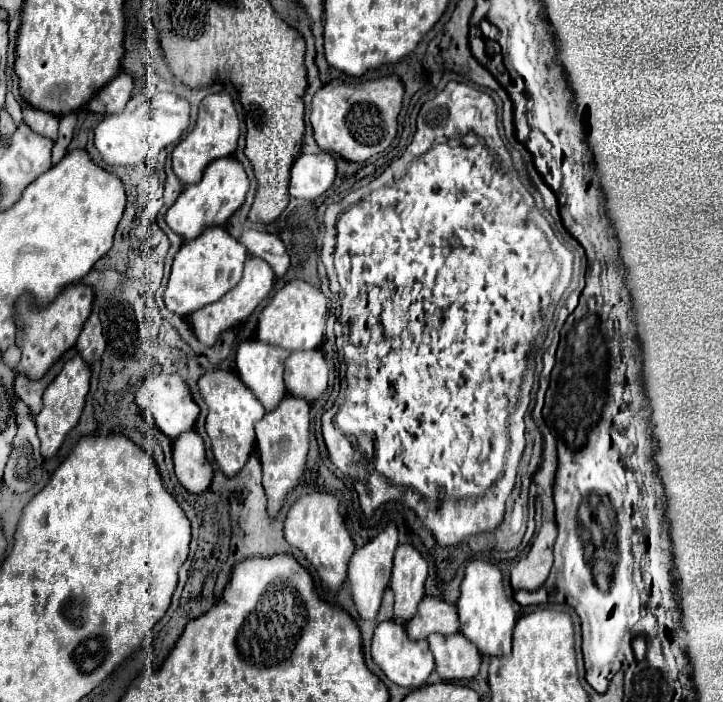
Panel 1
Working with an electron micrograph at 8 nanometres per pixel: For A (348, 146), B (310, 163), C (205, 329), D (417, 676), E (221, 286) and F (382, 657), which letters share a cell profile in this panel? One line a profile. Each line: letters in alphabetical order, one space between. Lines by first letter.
A
B
C
D F
E

